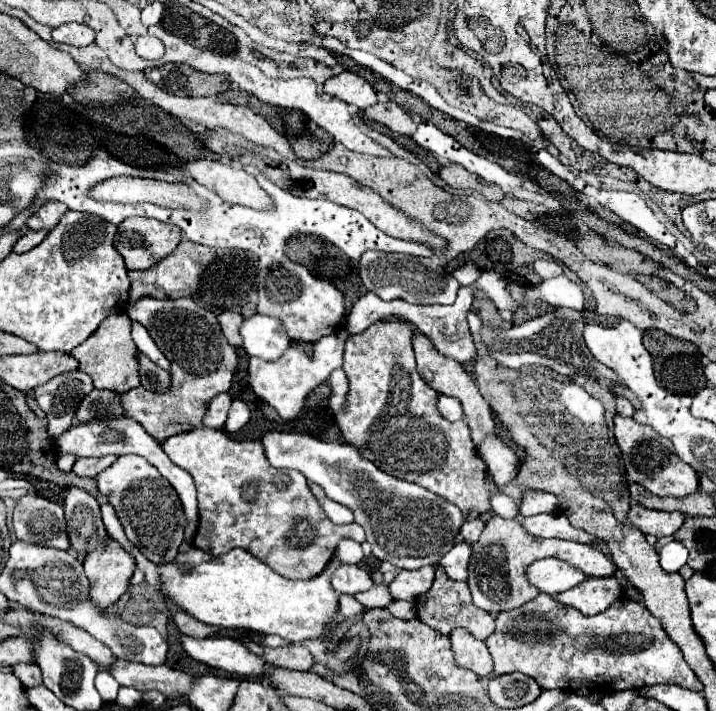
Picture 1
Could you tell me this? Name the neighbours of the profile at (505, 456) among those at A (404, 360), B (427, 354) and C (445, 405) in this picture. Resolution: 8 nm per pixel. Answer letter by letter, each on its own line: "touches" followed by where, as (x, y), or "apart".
A: touches (482, 458)
B: touches (484, 437)
C: apart

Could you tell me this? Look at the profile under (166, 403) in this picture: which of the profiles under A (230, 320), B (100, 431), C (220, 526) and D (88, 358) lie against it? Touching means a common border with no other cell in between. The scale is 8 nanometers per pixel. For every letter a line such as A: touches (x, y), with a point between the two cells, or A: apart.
A: touches (223, 334)
B: touches (143, 428)
C: touches (181, 432)
D: touches (130, 389)

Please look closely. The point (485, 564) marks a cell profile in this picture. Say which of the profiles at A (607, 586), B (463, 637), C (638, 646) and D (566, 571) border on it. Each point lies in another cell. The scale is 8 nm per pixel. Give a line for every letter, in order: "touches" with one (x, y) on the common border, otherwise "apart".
A: touches (602, 576)
B: apart
C: touches (517, 606)
D: touches (553, 557)

